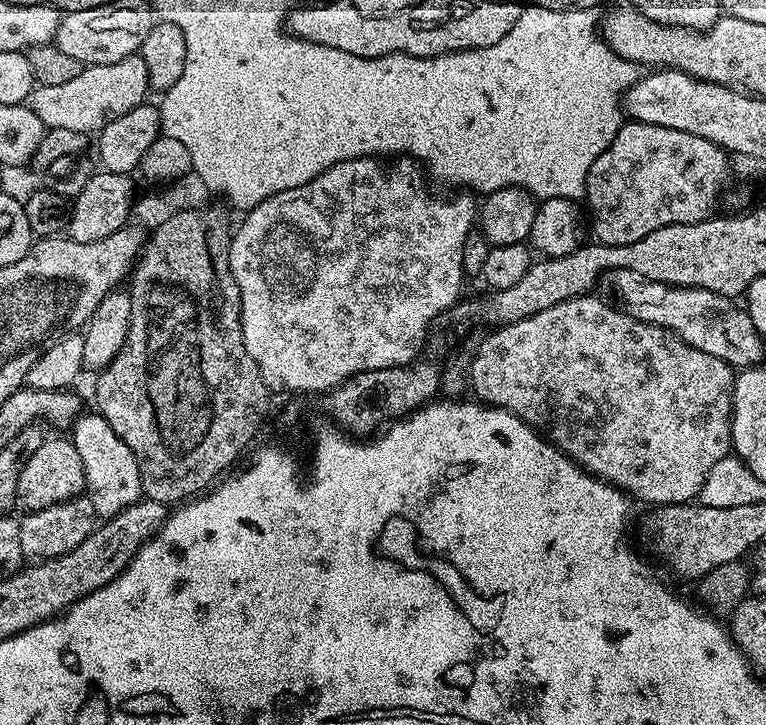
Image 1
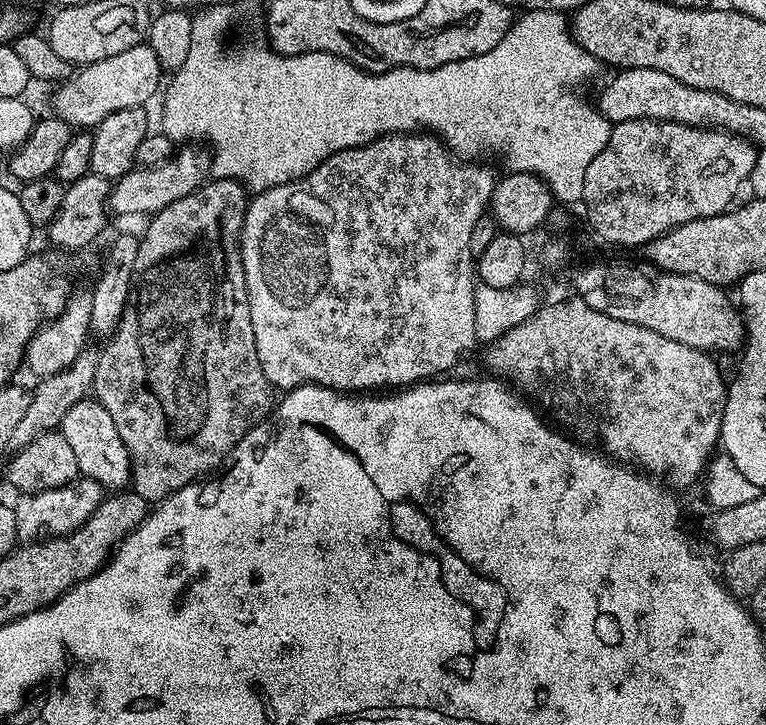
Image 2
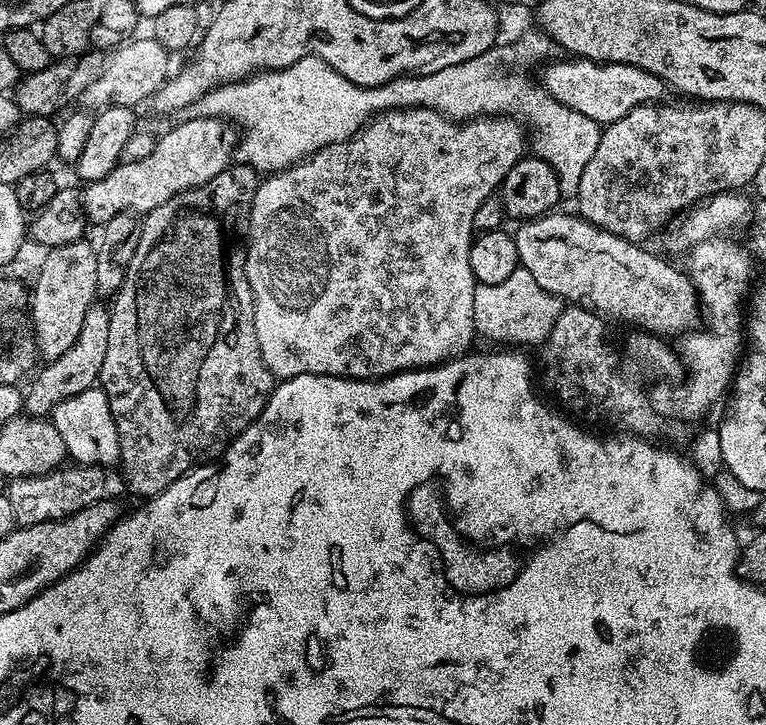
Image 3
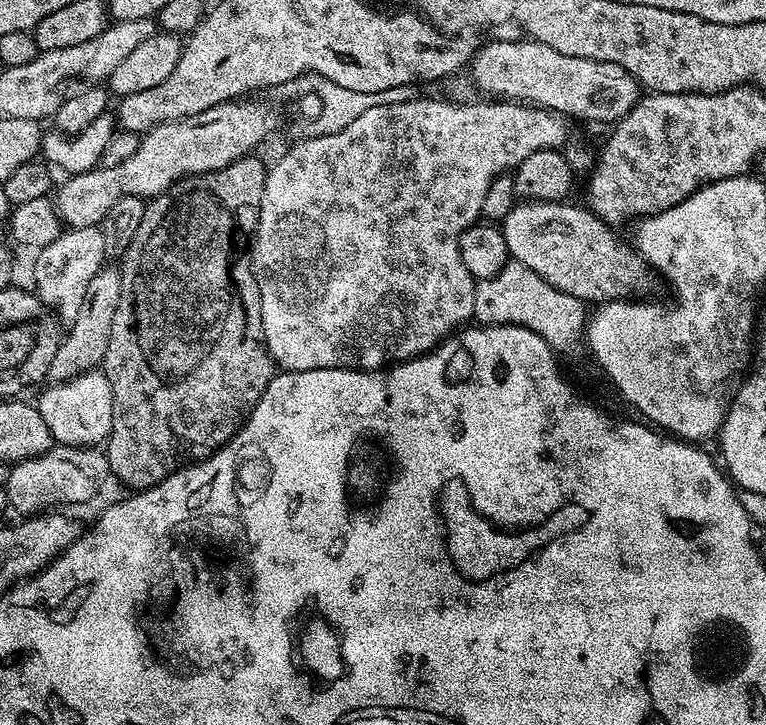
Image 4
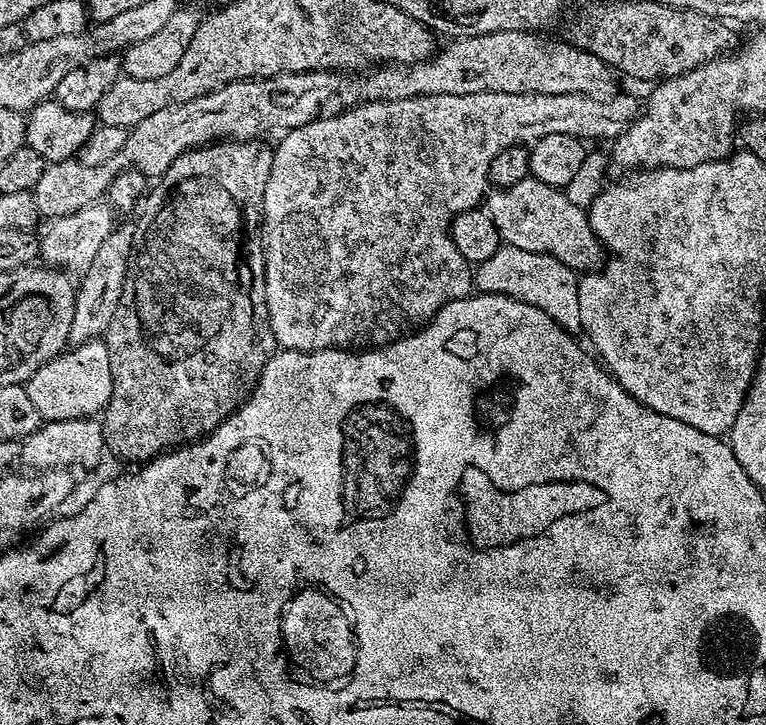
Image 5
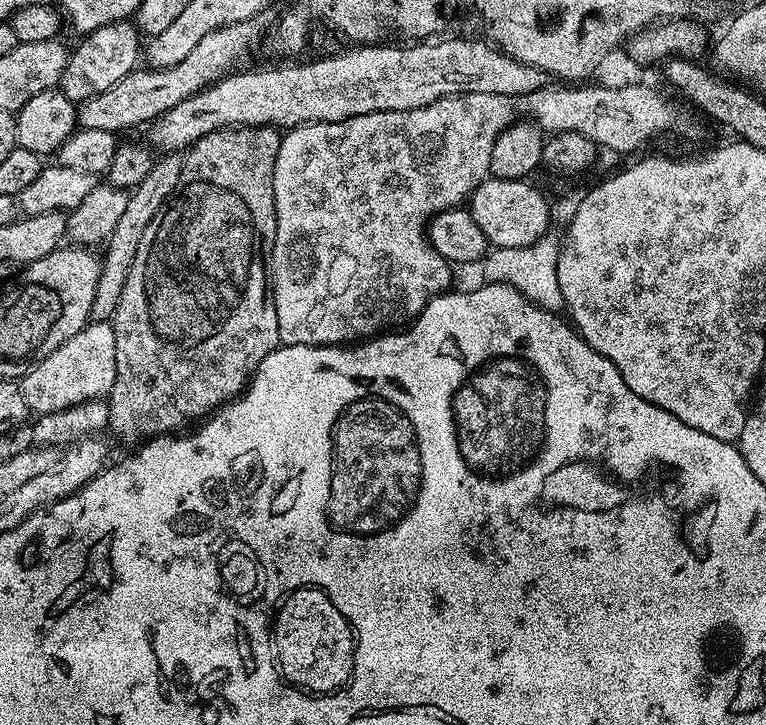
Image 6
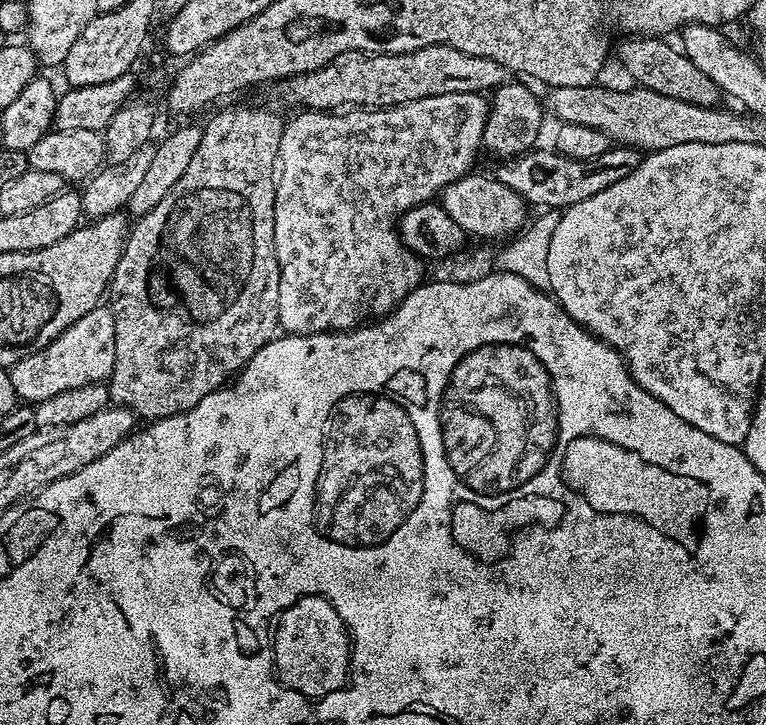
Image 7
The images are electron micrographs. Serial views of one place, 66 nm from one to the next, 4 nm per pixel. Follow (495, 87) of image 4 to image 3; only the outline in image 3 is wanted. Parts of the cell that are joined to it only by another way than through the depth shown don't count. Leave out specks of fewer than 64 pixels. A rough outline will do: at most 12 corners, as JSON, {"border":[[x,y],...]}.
{"border":[[553,59],[545,90],[607,126],[666,86],[638,66]]}

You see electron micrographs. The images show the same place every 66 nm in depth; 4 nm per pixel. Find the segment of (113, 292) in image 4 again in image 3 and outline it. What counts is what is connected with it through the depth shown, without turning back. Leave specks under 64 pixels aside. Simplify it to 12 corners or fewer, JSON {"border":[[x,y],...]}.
{"border":[[93,303],[74,346],[47,361],[23,393],[47,417],[99,381],[110,310]]}

